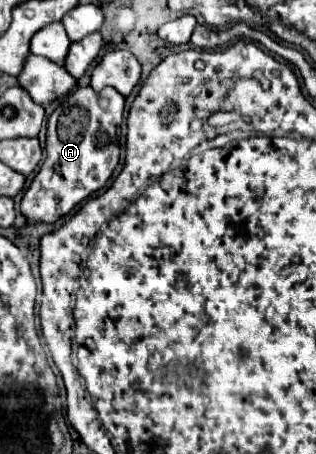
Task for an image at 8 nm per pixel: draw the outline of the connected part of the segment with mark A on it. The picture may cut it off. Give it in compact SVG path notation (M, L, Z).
M80 87L54 109L48 119L46 159L20 201L20 211L26 219L56 223L78 203L106 185L120 159L118 131L122 115L124 95L112 87L106 87L100 93L94 93L92 87Z

